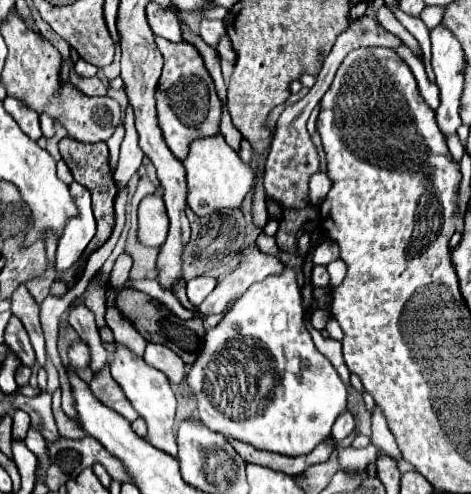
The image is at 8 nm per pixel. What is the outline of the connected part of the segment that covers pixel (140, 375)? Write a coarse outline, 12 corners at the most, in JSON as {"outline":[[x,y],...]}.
{"outline":[[117,344],[113,380],[147,422],[147,440],[177,458],[167,376]]}

